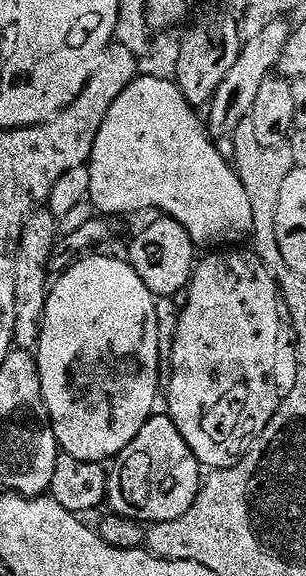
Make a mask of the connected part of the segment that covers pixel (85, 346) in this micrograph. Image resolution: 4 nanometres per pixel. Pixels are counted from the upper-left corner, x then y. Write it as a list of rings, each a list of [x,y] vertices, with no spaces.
[[[86,255],[81,259],[75,260],[74,264],[49,286],[46,295],[46,310],[43,311],[42,326],[39,331],[39,341],[36,350],[42,398],[50,416],[50,428],[53,429],[58,440],[59,450],[67,457],[75,457],[87,463],[106,460],[106,462],[109,462],[117,457],[118,454],[124,451],[124,447],[128,447],[128,443],[132,443],[132,439],[136,439],[140,427],[144,427],[146,420],[155,416],[156,409],[154,409],[154,404],[157,401],[159,404],[160,401],[158,352],[162,349],[162,337],[158,334],[159,302],[154,294],[148,291],[148,287],[144,287],[140,275],[136,275],[136,271],[125,260],[117,261],[114,257],[92,256]]]

